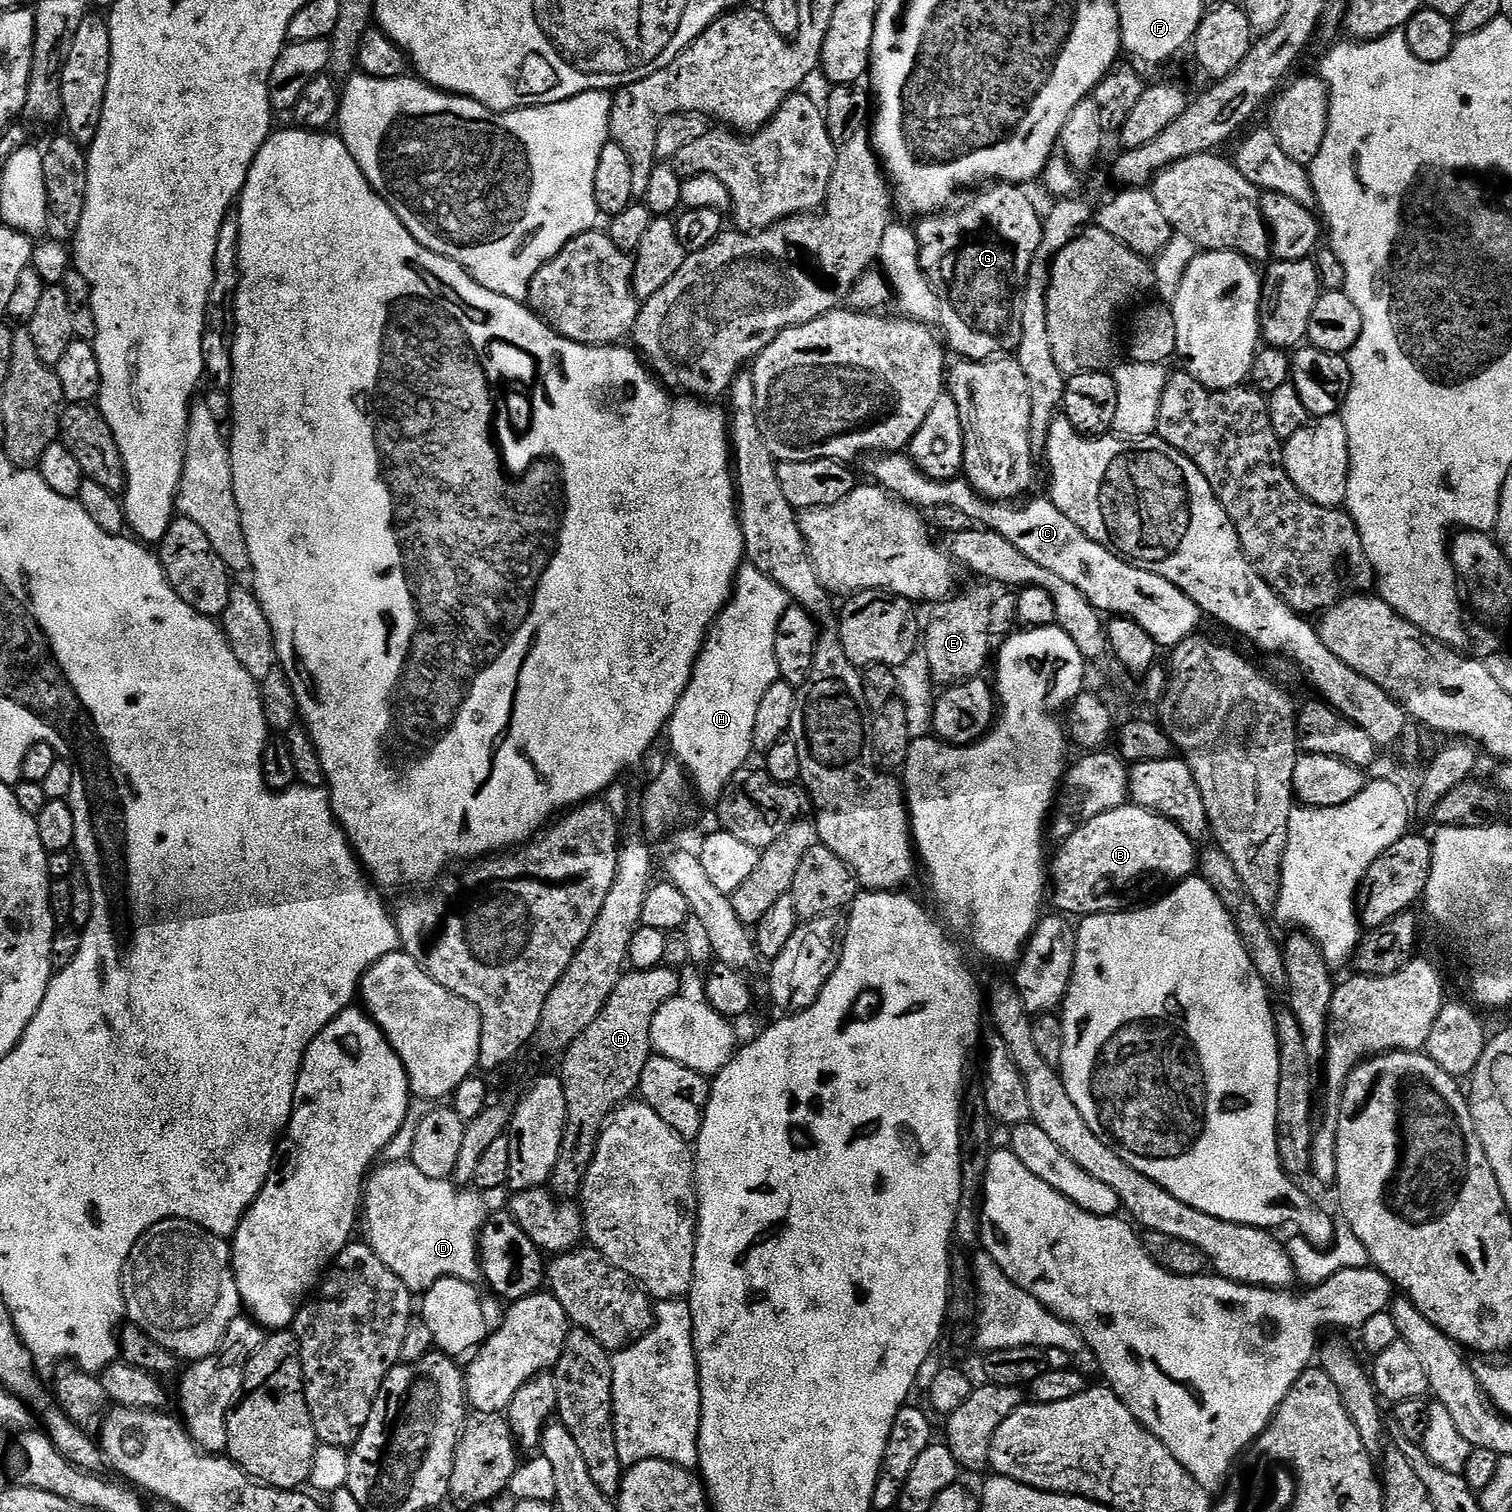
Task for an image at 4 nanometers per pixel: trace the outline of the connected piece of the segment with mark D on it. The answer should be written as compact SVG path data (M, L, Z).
M388 1162L385 1165L385 1168L377 1167L369 1175L362 1197L362 1212L365 1217L368 1215L367 1243L390 1271L404 1279L404 1285L411 1288L413 1293L427 1292L433 1284L443 1281L443 1276L475 1281L475 1276L478 1276L482 1268L478 1241L490 1215L490 1209L484 1205L484 1196L476 1190L456 1192L455 1183L426 1178L426 1174L422 1174L422 1170L418 1170L418 1166L411 1162Z

